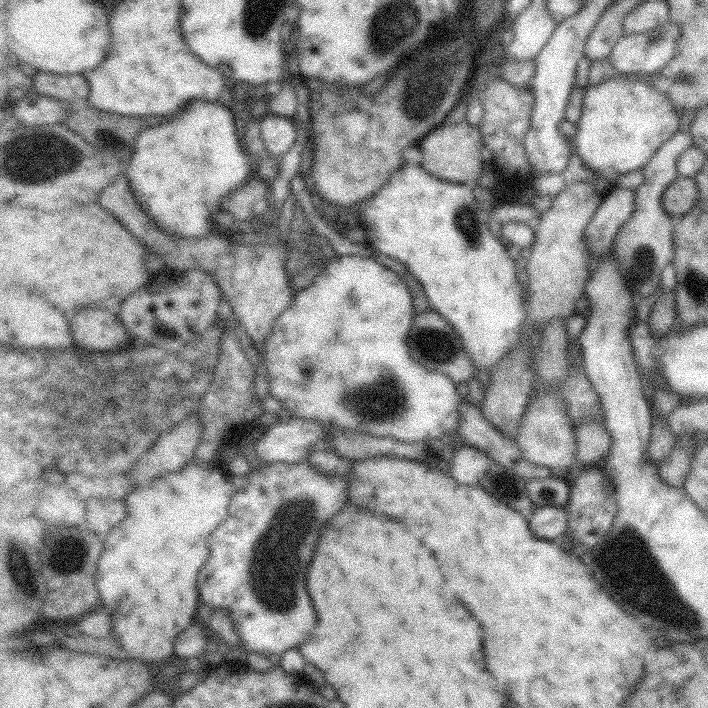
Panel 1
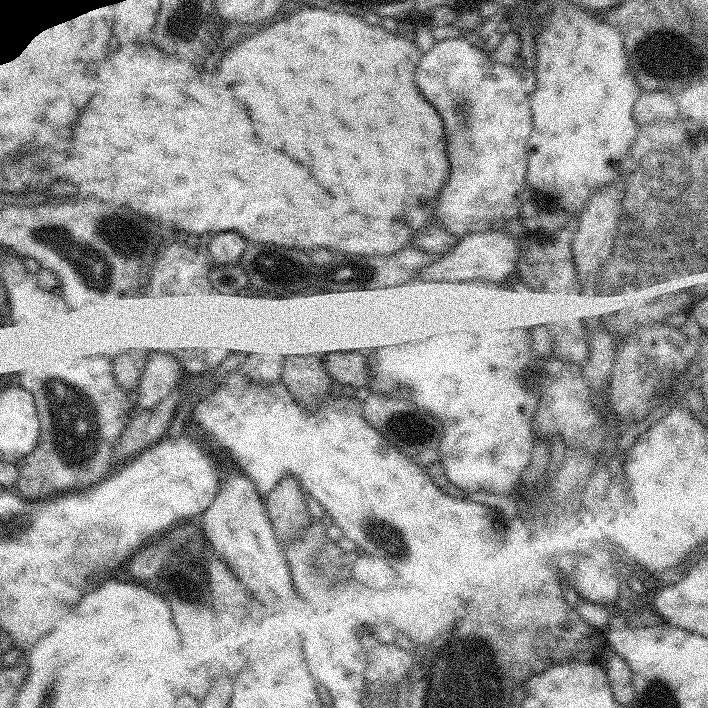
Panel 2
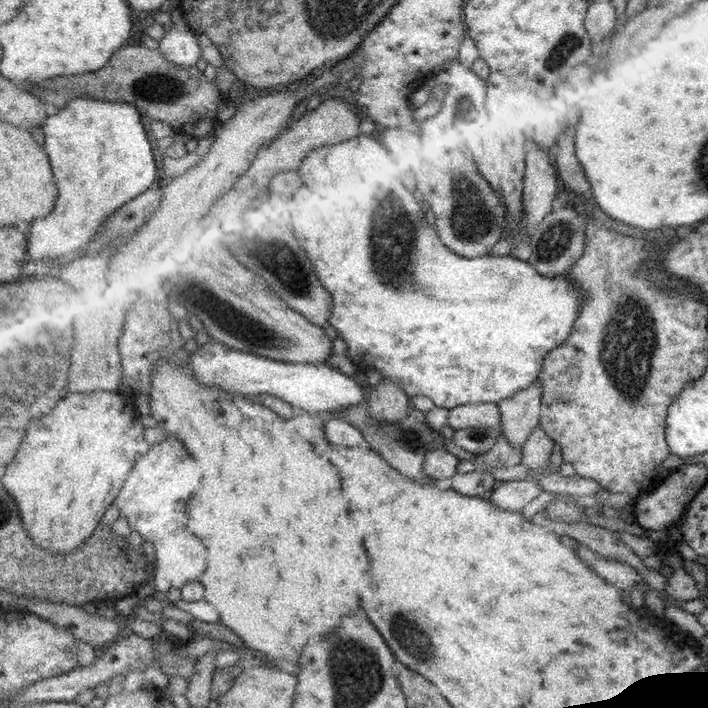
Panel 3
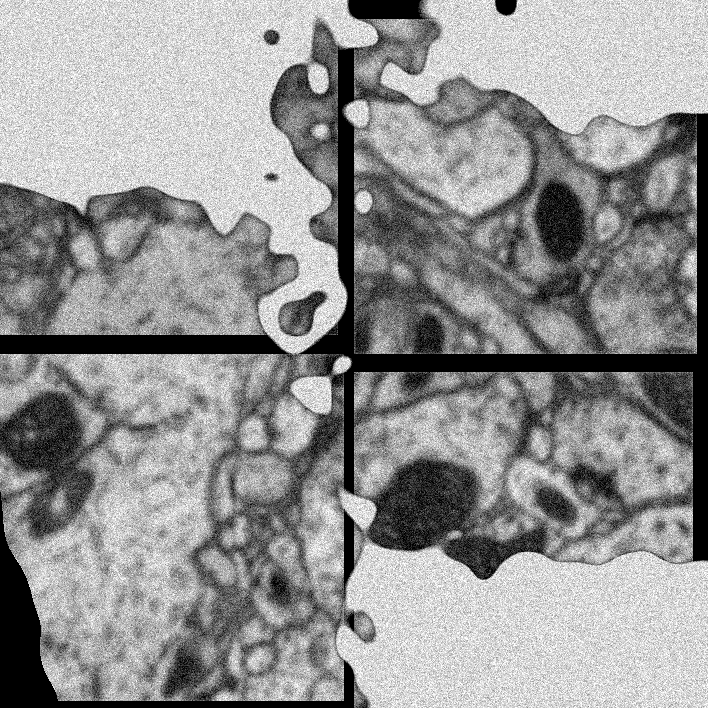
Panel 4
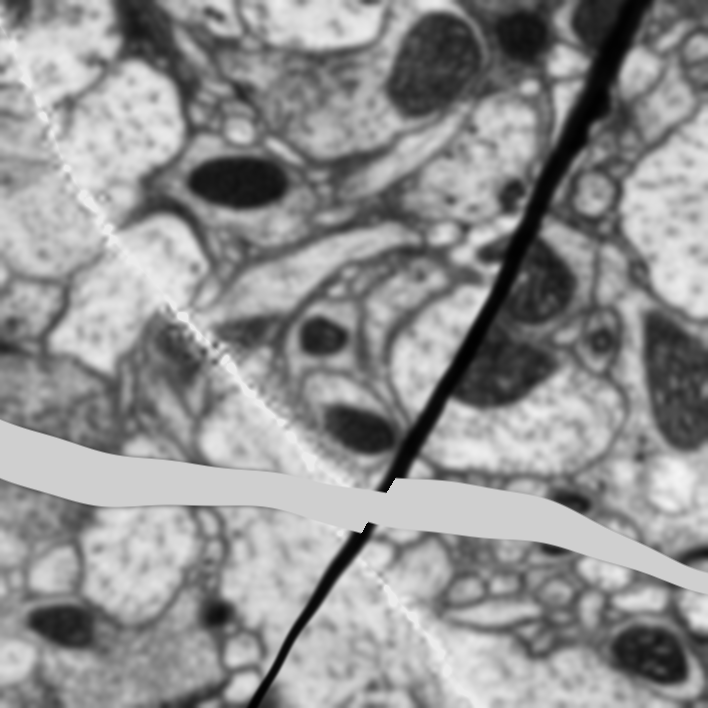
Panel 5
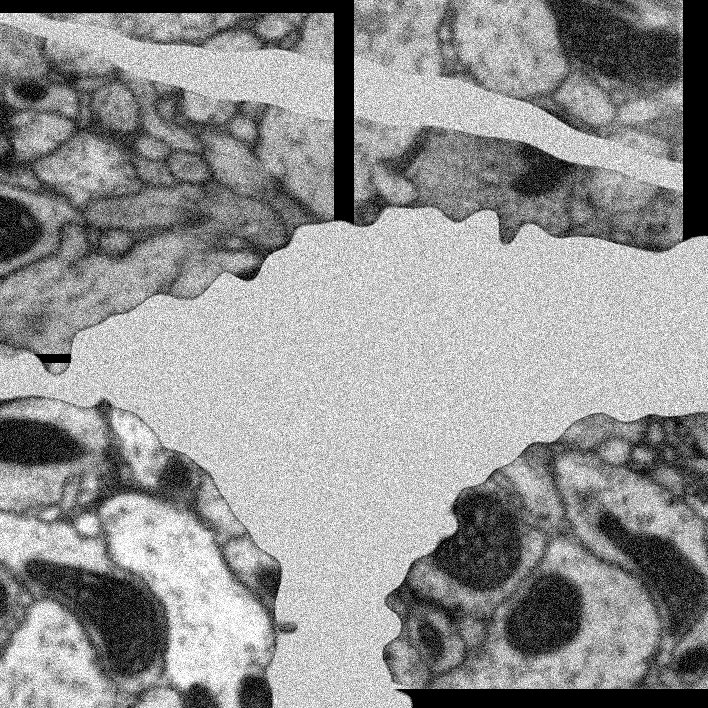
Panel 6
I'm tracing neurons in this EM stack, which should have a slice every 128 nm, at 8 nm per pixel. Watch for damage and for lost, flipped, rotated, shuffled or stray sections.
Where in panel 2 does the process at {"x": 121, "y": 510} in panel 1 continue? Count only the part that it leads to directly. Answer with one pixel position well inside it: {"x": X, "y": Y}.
{"x": 660, "y": 105}

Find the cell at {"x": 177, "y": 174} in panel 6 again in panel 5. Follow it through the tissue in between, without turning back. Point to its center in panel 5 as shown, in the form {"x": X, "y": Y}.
{"x": 468, "y": 589}

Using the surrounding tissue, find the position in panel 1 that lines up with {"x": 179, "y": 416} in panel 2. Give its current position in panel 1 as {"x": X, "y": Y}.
{"x": 636, "y": 426}

